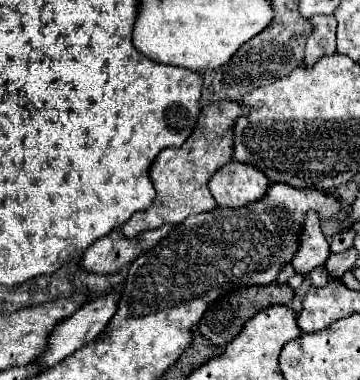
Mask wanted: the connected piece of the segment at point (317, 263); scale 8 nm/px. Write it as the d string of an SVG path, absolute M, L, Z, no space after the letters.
M308 213L300 241L302 241L300 251L292 261L296 273L306 275L318 267L324 267L324 263L330 255L330 245L326 241L326 237L320 229L320 223L318 223L318 217L314 213Z

